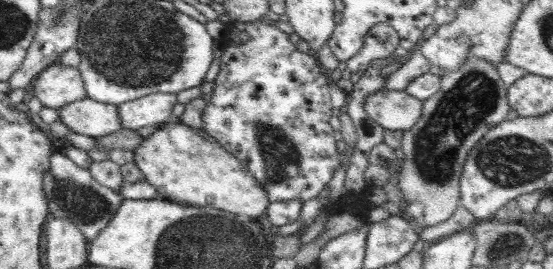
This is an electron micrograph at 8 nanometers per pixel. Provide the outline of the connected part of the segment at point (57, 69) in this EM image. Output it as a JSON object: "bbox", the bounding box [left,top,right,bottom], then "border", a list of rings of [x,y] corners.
{"bbox":[29,62,87,109],"border":[[[60,62],[52,63],[40,72],[31,83],[29,92],[29,96],[38,98],[44,107],[52,109],[87,97],[78,68]]]}

